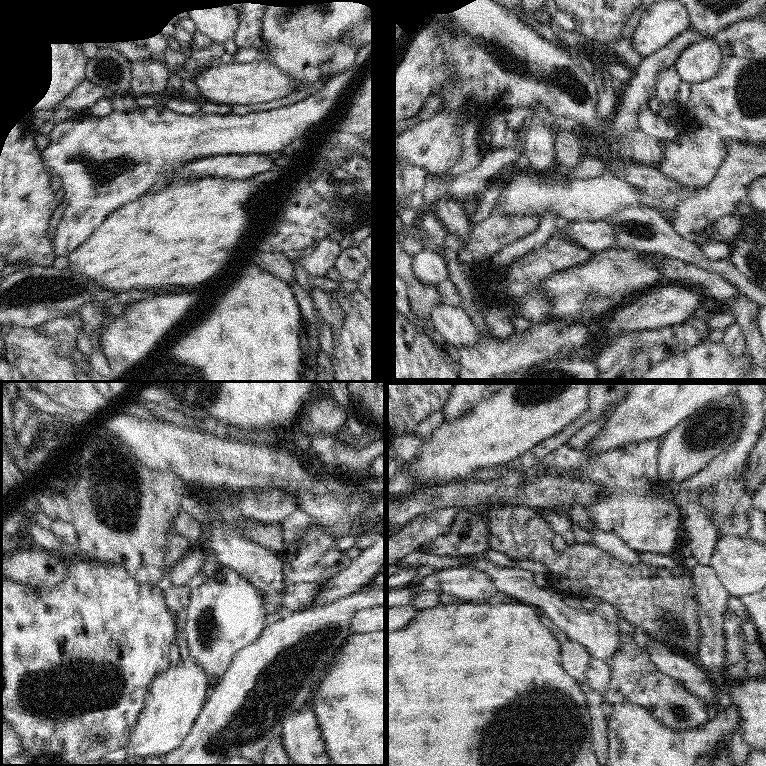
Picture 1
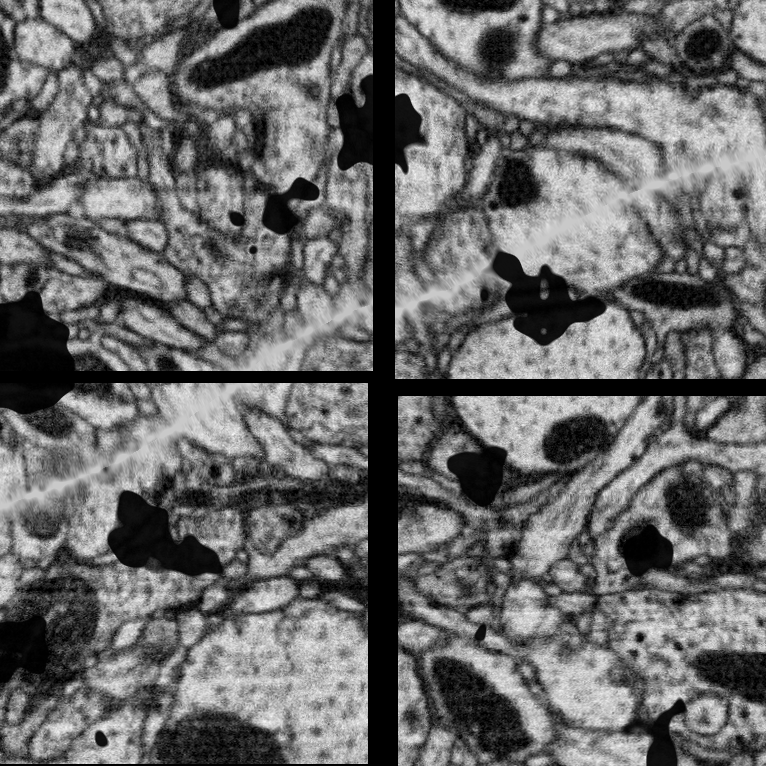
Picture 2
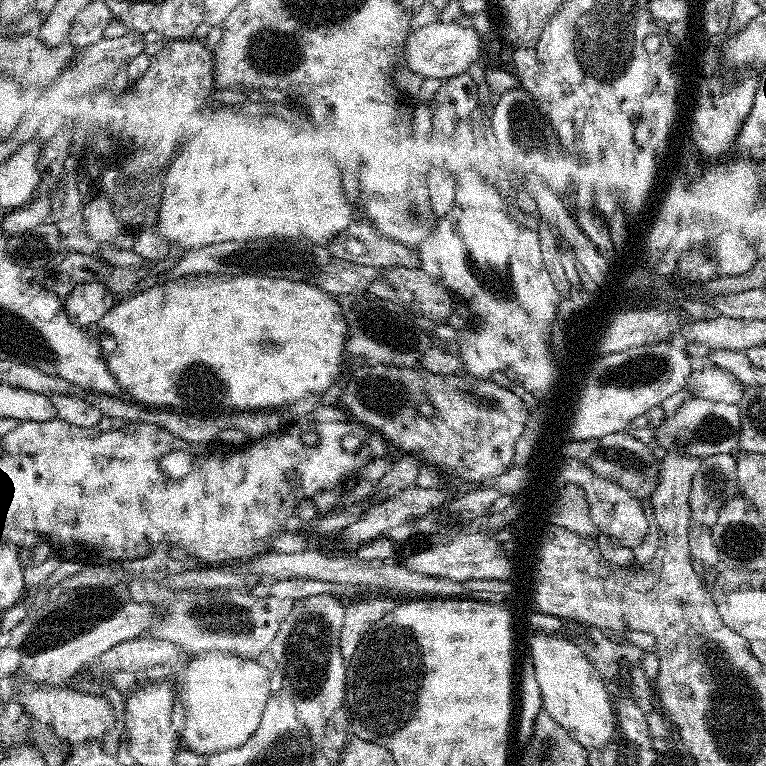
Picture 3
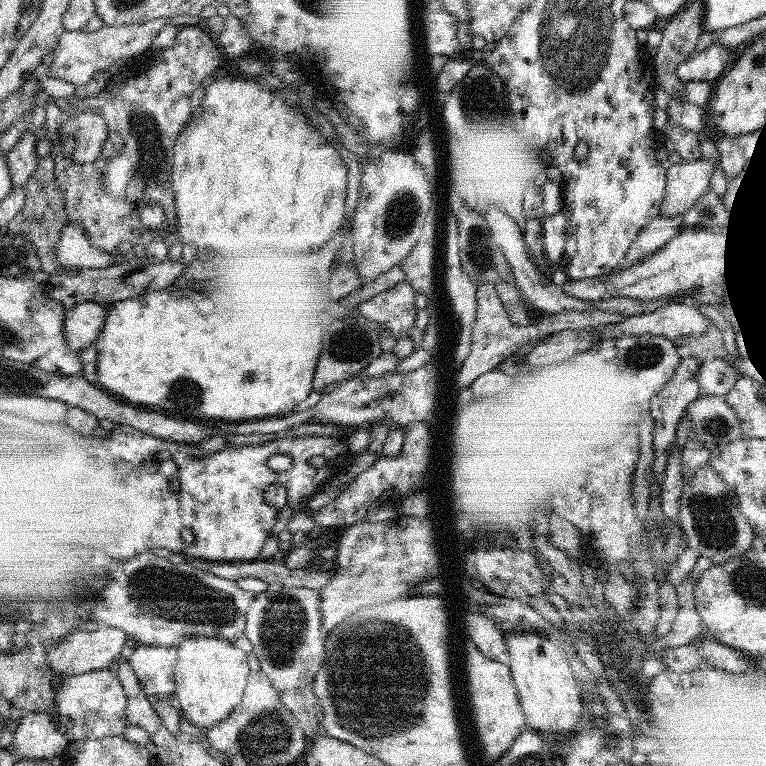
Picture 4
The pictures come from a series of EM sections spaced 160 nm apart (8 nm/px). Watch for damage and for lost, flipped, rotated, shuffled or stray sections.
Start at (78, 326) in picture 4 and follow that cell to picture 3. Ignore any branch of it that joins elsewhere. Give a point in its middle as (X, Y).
(89, 302)

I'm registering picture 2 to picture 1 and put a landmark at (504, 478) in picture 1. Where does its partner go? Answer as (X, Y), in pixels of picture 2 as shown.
(224, 474)

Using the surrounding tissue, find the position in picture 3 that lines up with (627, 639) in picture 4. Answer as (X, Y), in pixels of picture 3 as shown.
(641, 632)

